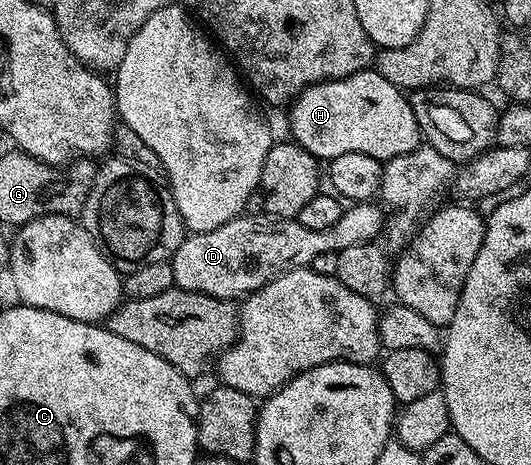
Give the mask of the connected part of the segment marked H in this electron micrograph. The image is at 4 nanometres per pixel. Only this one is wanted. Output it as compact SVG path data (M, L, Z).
M376 70L302 89L289 110L288 135L321 162L339 158L339 154L371 154L384 162L415 150L423 140L408 95Z

